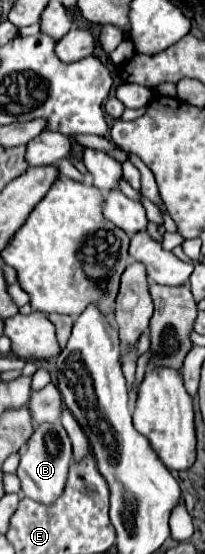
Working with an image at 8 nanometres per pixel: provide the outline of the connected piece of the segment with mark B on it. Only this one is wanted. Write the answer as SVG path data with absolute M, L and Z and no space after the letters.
M60 422L54 424L38 424L34 428L34 434L28 438L26 452L20 458L18 466L18 478L20 478L20 488L26 498L38 500L42 504L52 504L60 494L68 478L68 466L72 462L72 444L70 438Z

